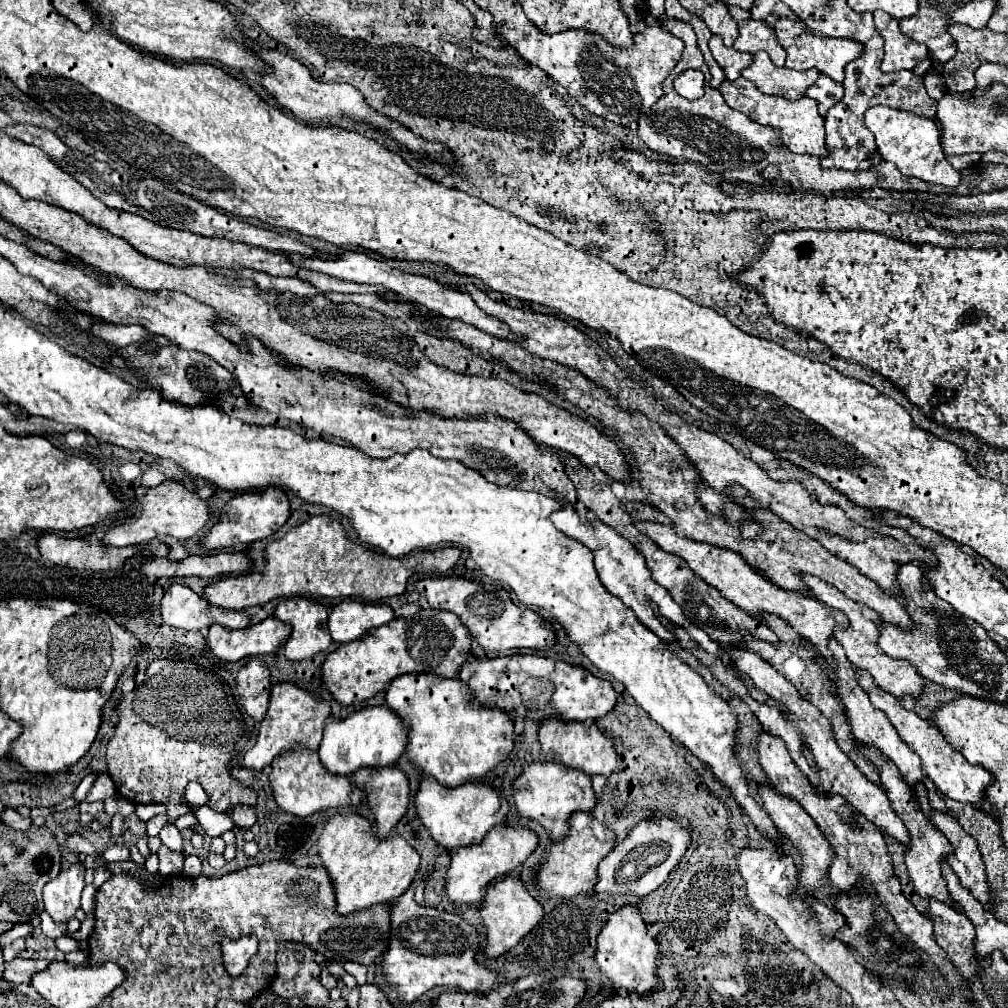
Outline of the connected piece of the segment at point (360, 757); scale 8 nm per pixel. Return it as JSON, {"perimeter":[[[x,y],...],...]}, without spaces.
{"perimeter":[[[387,704],[367,706],[367,708],[353,712],[345,720],[329,722],[325,726],[323,742],[317,750],[317,754],[323,762],[323,766],[331,774],[349,776],[363,766],[369,766],[369,768],[393,766],[405,754],[407,734],[409,734],[409,724],[397,712],[389,710]]]}

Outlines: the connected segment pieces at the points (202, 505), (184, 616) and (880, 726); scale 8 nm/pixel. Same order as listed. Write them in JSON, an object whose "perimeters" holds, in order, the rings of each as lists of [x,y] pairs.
{"perimeters":[[[[165,480],[157,488],[145,488],[143,494],[145,496],[141,498],[141,502],[143,502],[141,518],[137,522],[121,524],[121,526],[115,526],[113,530],[109,530],[107,536],[103,538],[103,544],[107,544],[107,546],[131,546],[131,544],[149,542],[149,540],[163,536],[163,534],[173,536],[177,540],[189,540],[211,518],[209,504],[205,500],[201,500],[195,490],[189,490],[183,482]]],[[[173,584],[165,592],[161,600],[161,616],[173,628],[195,628],[197,632],[213,624],[225,628],[247,628],[251,624],[251,618],[245,612],[213,606],[185,584]]],[[[835,638],[829,640],[829,648],[831,648],[831,652],[833,652],[833,656],[835,656],[835,662],[837,662],[837,668],[833,670],[833,682],[835,682],[835,686],[837,686],[837,698],[839,698],[839,700],[843,702],[843,706],[845,706],[845,712],[847,712],[849,722],[851,722],[851,728],[853,728],[853,736],[855,736],[859,742],[877,748],[887,760],[895,762],[895,766],[899,768],[903,780],[911,786],[911,790],[915,790],[915,786],[921,782],[921,784],[927,788],[927,798],[929,798],[931,808],[937,810],[937,812],[949,814],[949,810],[945,810],[943,798],[937,794],[937,788],[933,786],[933,782],[929,782],[929,778],[925,778],[917,754],[899,738],[899,734],[895,732],[895,728],[893,728],[893,724],[889,722],[889,718],[887,718],[881,710],[873,708],[873,704],[869,702],[869,694],[859,686],[857,674],[855,674],[851,662],[845,658],[845,652],[841,650],[841,646],[837,644]]]]}

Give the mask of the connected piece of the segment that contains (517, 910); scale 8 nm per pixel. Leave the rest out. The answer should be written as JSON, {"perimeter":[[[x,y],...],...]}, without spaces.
{"perimeter":[[[509,874],[487,888],[485,902],[481,906],[481,918],[487,928],[487,958],[497,958],[513,948],[523,936],[527,936],[541,920],[543,908],[541,904],[529,894],[523,880],[517,874]]]}

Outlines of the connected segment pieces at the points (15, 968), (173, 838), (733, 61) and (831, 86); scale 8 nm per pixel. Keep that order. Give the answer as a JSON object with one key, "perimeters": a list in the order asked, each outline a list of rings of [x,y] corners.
{"perimeters":[[[[15,958],[11,962],[5,962],[3,978],[7,982],[15,982],[15,984],[31,984],[33,974],[37,974],[37,970],[45,970],[45,966],[49,966],[49,960],[21,960],[21,958]]],[[[175,824],[163,826],[161,832],[159,832],[159,838],[161,838],[161,842],[163,842],[167,848],[171,848],[171,850],[181,850],[181,848],[183,848],[183,836],[181,836],[181,832],[175,828]]],[[[711,36],[711,40],[709,40],[709,50],[711,50],[715,62],[723,68],[725,78],[731,80],[731,82],[733,82],[733,80],[741,74],[741,70],[747,68],[747,66],[751,64],[751,60],[753,60],[751,54],[737,52],[735,48],[727,48],[727,46],[721,42],[721,38],[717,38],[717,36]]],[[[821,74],[819,80],[805,92],[805,96],[817,100],[817,104],[819,104],[819,114],[825,116],[827,110],[843,98],[843,86],[837,84],[837,82],[833,82],[829,76]]]]}

